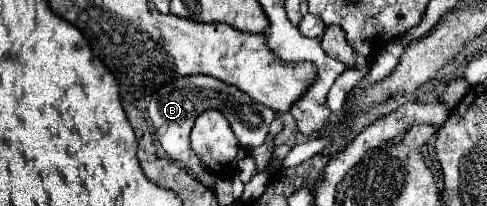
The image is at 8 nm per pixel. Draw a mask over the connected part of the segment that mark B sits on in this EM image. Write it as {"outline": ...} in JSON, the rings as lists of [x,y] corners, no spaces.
{"outline":[[[186,75],[186,77],[178,77],[170,83],[164,83],[152,97],[148,103],[148,113],[150,119],[156,127],[156,135],[158,141],[162,145],[162,149],[170,155],[170,159],[184,163],[184,167],[188,167],[190,171],[194,171],[194,175],[208,187],[214,185],[214,177],[208,177],[208,169],[196,159],[196,153],[190,149],[190,131],[194,125],[194,119],[206,111],[206,109],[220,109],[232,131],[236,133],[240,145],[246,151],[252,151],[256,147],[260,147],[266,137],[268,137],[268,129],[270,129],[270,121],[274,119],[274,111],[264,107],[262,103],[250,99],[246,93],[242,93],[240,89],[222,83],[216,77],[210,75]]]}

